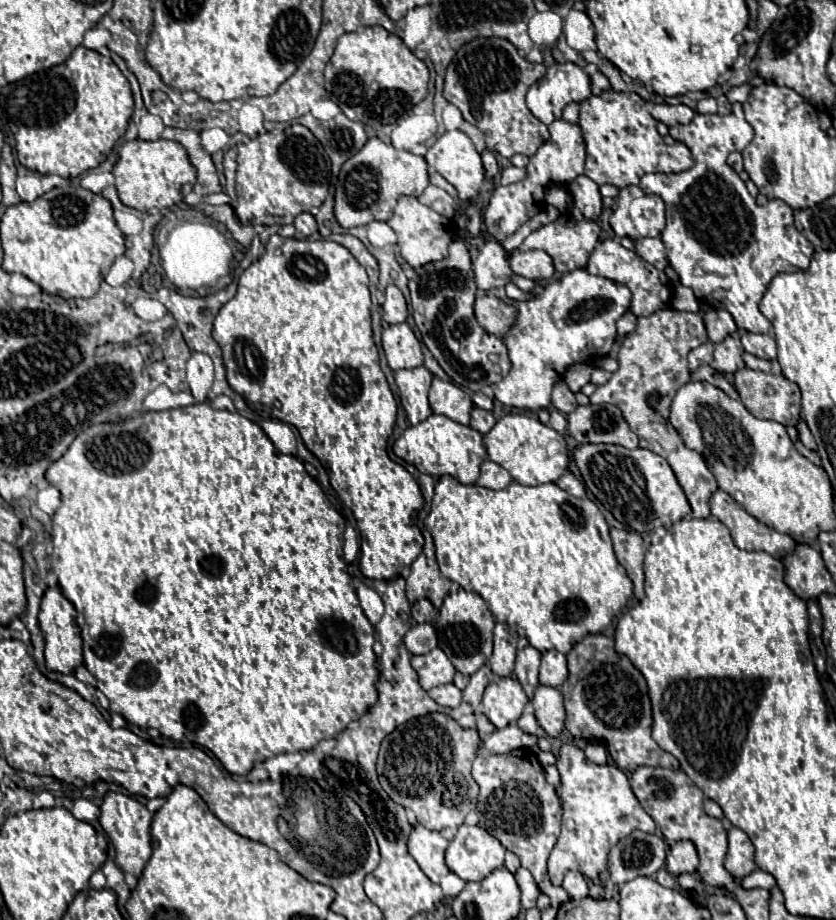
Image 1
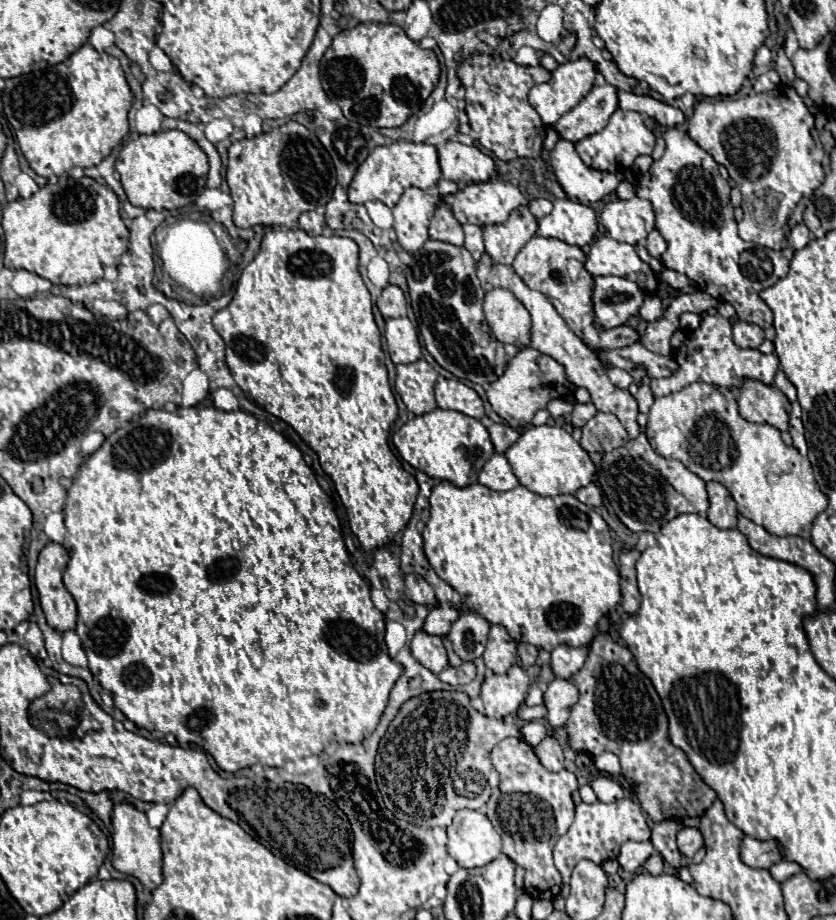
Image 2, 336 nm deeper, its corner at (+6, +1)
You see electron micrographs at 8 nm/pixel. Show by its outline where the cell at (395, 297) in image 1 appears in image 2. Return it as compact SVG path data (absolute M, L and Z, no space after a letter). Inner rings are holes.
M388 284L382 290L382 296L376 300L376 306L384 318L398 318L406 316L406 298L398 286Z

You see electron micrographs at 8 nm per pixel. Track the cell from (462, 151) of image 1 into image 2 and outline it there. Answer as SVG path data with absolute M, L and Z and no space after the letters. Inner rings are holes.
M448 140L438 148L442 176L452 182L486 182L494 174L494 160L476 146L466 146L458 140Z

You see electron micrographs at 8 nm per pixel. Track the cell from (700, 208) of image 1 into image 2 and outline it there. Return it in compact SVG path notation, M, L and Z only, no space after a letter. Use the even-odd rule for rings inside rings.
M668 128L664 132L666 154L656 160L650 170L638 180L636 194L646 198L654 206L656 230L668 244L668 250L660 256L666 268L672 268L688 276L698 290L708 292L718 302L728 302L736 308L738 320L760 324L764 330L772 326L772 310L760 300L760 290L776 284L788 274L790 260L796 250L810 242L810 232L804 224L796 224L790 230L788 246L784 250L768 250L772 262L772 274L764 280L750 280L740 272L740 254L754 248L740 240L734 206L730 202L730 186L720 176L716 160L704 152L688 132L678 128Z

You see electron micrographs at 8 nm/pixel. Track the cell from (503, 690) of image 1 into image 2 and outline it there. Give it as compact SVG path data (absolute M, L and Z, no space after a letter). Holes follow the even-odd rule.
M514 664L506 674L490 674L482 684L480 698L488 718L504 718L514 714L524 702L530 688L530 678L524 668Z

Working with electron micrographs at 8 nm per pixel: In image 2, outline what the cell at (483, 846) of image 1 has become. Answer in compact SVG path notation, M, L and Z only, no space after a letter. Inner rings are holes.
M460 810L448 826L448 854L462 868L484 866L500 856L500 836L486 814Z

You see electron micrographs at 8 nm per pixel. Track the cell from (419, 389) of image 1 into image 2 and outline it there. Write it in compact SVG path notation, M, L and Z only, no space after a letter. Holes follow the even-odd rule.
M426 360L396 366L394 388L412 414L420 416L436 410L436 400L434 400L436 378L438 372Z

